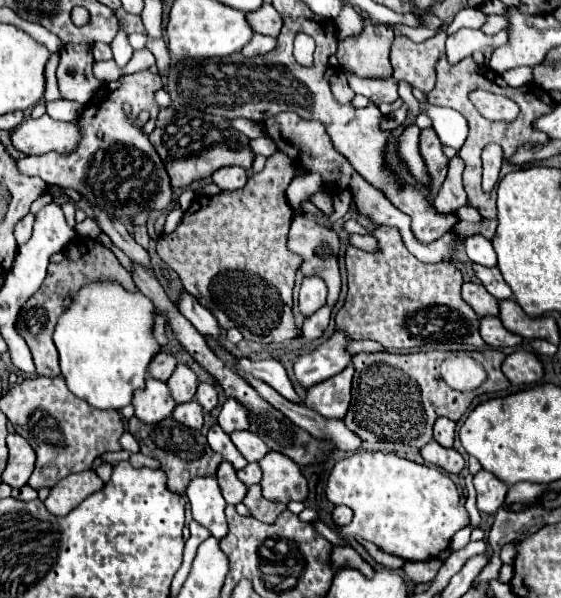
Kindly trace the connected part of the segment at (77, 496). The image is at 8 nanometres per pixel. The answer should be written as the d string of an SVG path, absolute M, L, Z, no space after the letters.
M81 471L73 473L65 479L61 479L45 499L45 507L53 515L67 515L71 509L75 509L83 499L87 499L91 493L103 489L103 481L97 477L95 471Z

